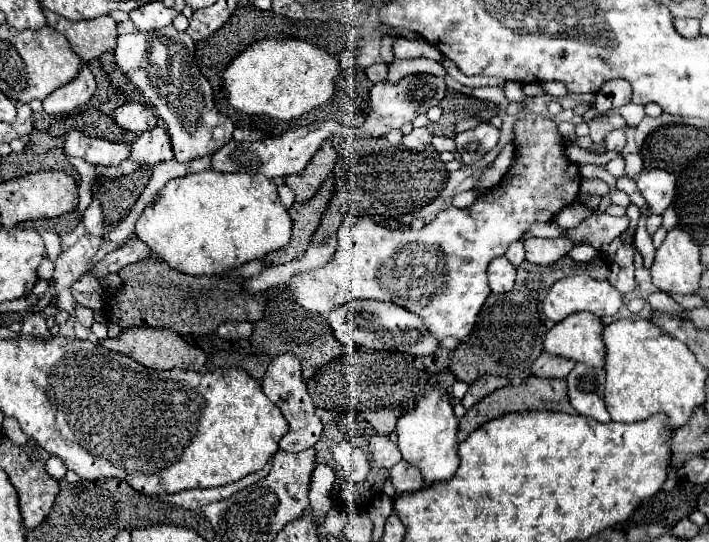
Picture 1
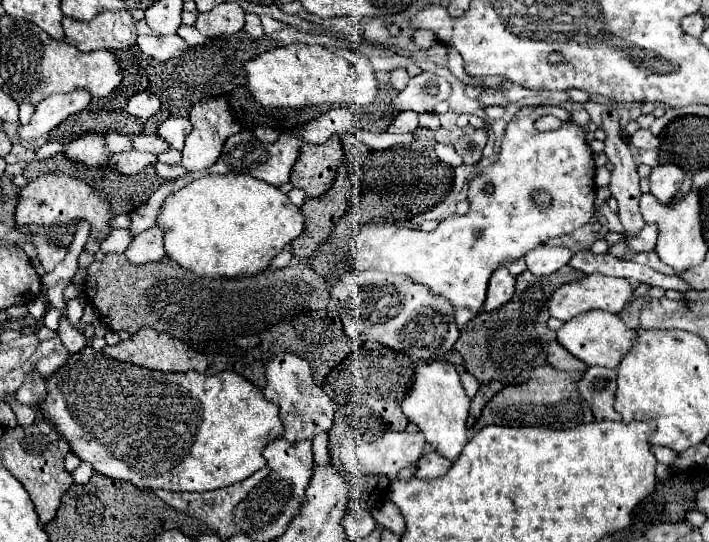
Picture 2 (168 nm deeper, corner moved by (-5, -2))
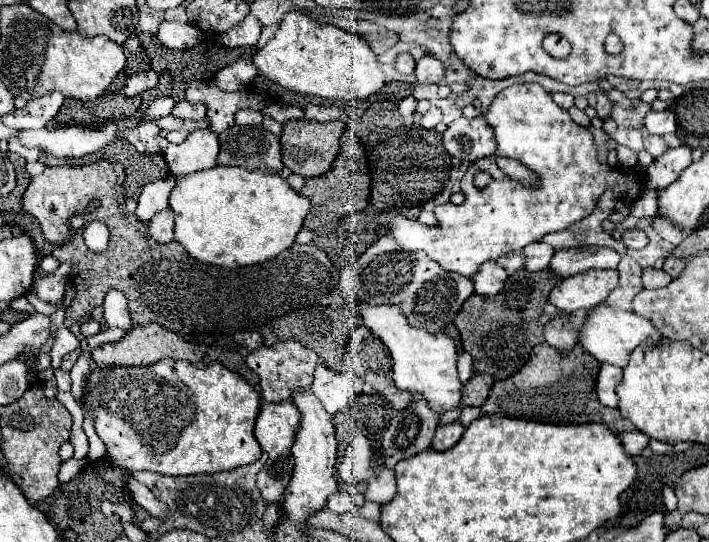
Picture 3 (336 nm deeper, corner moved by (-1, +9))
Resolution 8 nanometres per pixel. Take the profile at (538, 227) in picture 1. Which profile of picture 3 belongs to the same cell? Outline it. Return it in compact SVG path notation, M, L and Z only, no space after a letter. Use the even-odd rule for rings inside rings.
M628 228L628 230L622 230L622 244L626 248L634 248L634 250L640 250L648 244L648 236L644 230L640 228Z

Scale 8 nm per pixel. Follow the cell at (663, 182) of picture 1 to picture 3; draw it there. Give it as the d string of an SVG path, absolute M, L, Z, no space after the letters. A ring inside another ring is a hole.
M678 146L666 150L662 156L658 156L648 168L646 168L646 188L652 190L664 190L670 186L680 172L690 166L690 148L688 146Z

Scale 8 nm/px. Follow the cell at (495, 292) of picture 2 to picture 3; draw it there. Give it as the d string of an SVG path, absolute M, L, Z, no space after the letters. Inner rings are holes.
M484 262L480 266L480 272L476 274L474 294L484 296L484 298L492 298L504 288L506 280L508 280L508 274L498 262Z

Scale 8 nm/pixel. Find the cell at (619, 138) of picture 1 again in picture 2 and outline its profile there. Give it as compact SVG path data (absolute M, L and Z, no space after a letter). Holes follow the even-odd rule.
M640 129L630 137L630 143L638 149L654 149L660 145L660 139L656 135L652 135L652 131L648 129Z

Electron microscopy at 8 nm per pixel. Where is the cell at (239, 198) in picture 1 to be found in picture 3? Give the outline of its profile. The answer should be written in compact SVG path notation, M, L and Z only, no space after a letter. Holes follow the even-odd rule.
M214 166L210 170L178 178L170 194L170 208L174 212L174 240L180 242L194 260L222 268L242 268L272 260L282 250L290 248L310 210L310 202L294 192L276 172L244 170L240 166Z

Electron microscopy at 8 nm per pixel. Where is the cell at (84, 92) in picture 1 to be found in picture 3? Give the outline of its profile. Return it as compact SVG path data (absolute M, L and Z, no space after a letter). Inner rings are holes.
M54 90L46 96L30 100L20 110L14 110L14 112L2 116L2 122L6 126L10 126L12 130L40 130L56 116L56 110L60 110L64 100L66 100L66 96L58 90Z

